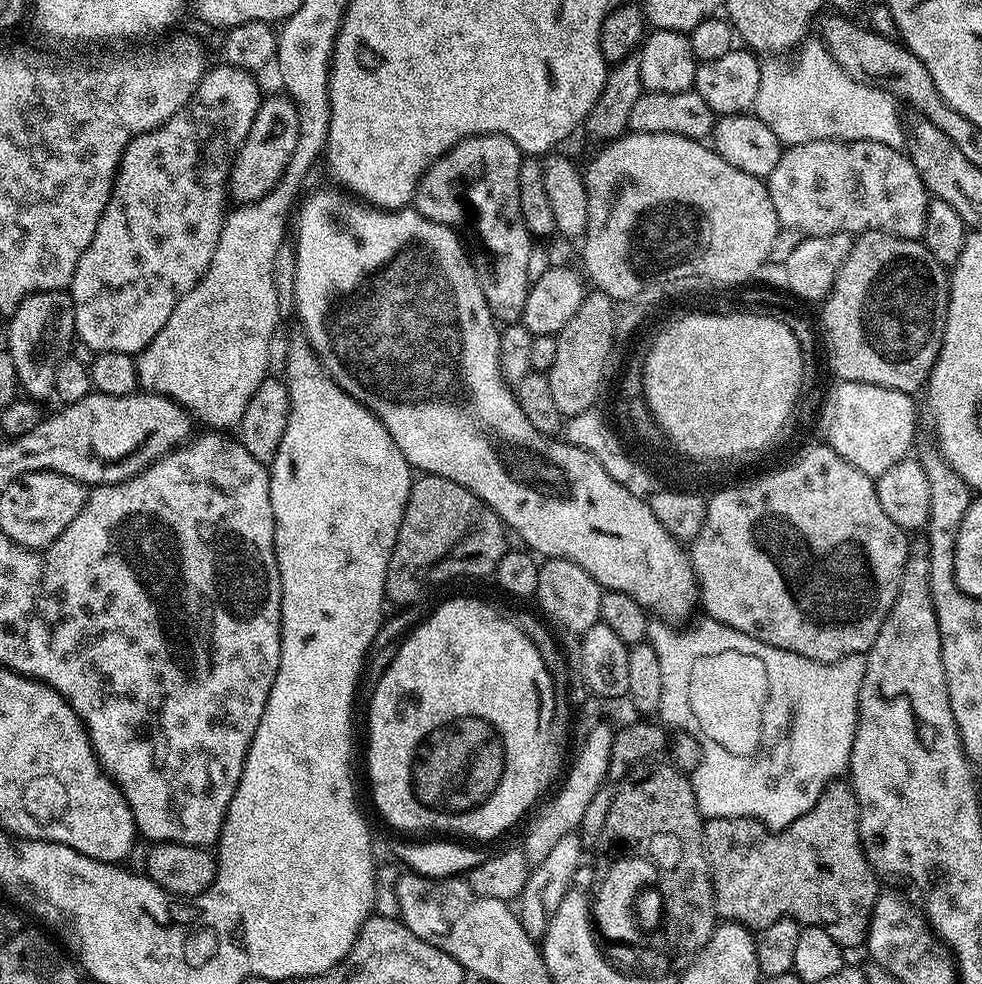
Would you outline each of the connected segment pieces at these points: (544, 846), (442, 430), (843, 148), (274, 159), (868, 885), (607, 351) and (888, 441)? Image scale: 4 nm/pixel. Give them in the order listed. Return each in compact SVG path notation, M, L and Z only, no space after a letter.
M601 722L590 730L579 741L580 749L576 752L576 761L572 764L572 769L568 772L568 777L564 780L564 785L556 792L556 797L544 808L544 813L536 820L536 825L524 836L522 851L529 865L535 866L542 862L542 858L547 858L550 849L557 844L558 838L566 834L576 832L582 822L582 814L586 814L586 806L590 806L590 798L598 794L598 790L605 787L607 767L610 765L610 750L613 737L613 729L608 729L607 723Z
M327 187L320 188L317 192L309 191L299 201L300 213L296 216L296 281L290 287L290 292L294 297L294 304L296 300L296 312L300 315L301 326L304 327L303 339L308 341L312 354L320 359L320 365L328 377L343 392L350 394L350 398L366 405L377 416L382 426L386 426L390 438L394 438L398 450L402 450L406 462L417 473L450 478L450 482L458 482L466 490L473 492L482 502L486 502L486 506L497 512L505 529L512 531L513 528L520 535L520 540L524 543L521 545L537 557L573 560L575 564L582 566L582 570L586 570L586 574L598 581L601 589L630 594L630 598L634 598L649 613L657 614L669 622L684 622L680 620L686 619L688 612L697 611L698 585L689 553L685 549L683 552L680 549L683 548L681 541L674 539L666 526L662 526L662 522L654 518L654 510L650 510L647 499L635 496L629 488L614 482L614 478L610 478L610 474L602 470L598 458L586 454L586 450L569 444L567 439L544 436L534 430L534 426L530 426L527 421L526 414L522 414L522 406L518 406L516 393L500 370L498 321L487 305L486 294L460 233L447 228L445 224L426 218L415 207L395 210L374 208L363 202L354 202L351 195L335 187Z
M815 140L805 144L793 144L785 147L778 158L778 166L767 176L766 183L770 202L774 202L774 210L778 214L784 228L792 228L804 236L825 236L826 234L859 234L861 232L888 232L891 236L906 238L907 240L920 240L926 230L926 214L930 193L928 187L922 182L914 162L899 148L882 146L882 142L866 142L865 140Z
M265 95L261 99L254 126L250 126L250 134L246 134L242 146L232 160L228 190L231 199L236 199L237 205L249 204L266 195L280 181L294 155L294 146L298 143L298 110L288 95L279 95Z
M837 778L822 790L818 802L802 818L798 818L790 826L779 830L765 828L757 820L751 820L745 816L714 816L704 821L704 846L708 858L708 871L712 881L712 897L716 899L716 915L721 921L742 924L749 930L759 930L766 926L771 926L773 922L778 922L778 918L789 916L791 920L796 920L801 926L809 928L821 928L838 942L840 947L851 950L865 943L868 939L868 923L872 921L872 911L876 905L878 887L876 888L877 873L868 862L868 856L860 844L860 807L856 801L856 795L851 783L847 779Z
M589 291L584 297L578 314L562 326L557 334L558 350L555 351L554 366L546 373L550 390L558 410L565 418L582 414L593 407L600 396L600 383L604 380L604 367L612 356L612 343L617 343L615 332L617 305L605 292Z
M849 380L833 385L820 412L820 428L828 447L873 478L911 453L908 451L916 436L916 404L909 393Z

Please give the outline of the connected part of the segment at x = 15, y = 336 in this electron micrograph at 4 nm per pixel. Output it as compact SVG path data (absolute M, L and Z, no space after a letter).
M71 291L30 294L13 310L9 320L6 350L14 362L21 389L37 402L51 401L56 395L58 366L69 359L76 340Z

